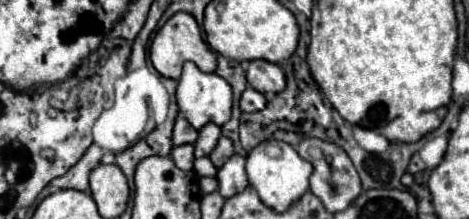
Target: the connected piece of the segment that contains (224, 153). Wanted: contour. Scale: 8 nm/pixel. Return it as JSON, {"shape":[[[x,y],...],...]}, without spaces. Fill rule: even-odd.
{"shape":[[[222,136],[220,140],[218,140],[218,144],[216,144],[216,148],[212,150],[212,154],[210,154],[210,160],[214,162],[214,166],[216,168],[220,168],[230,156],[234,154],[234,148],[232,148],[232,140],[230,138],[226,138],[226,136]]]}

